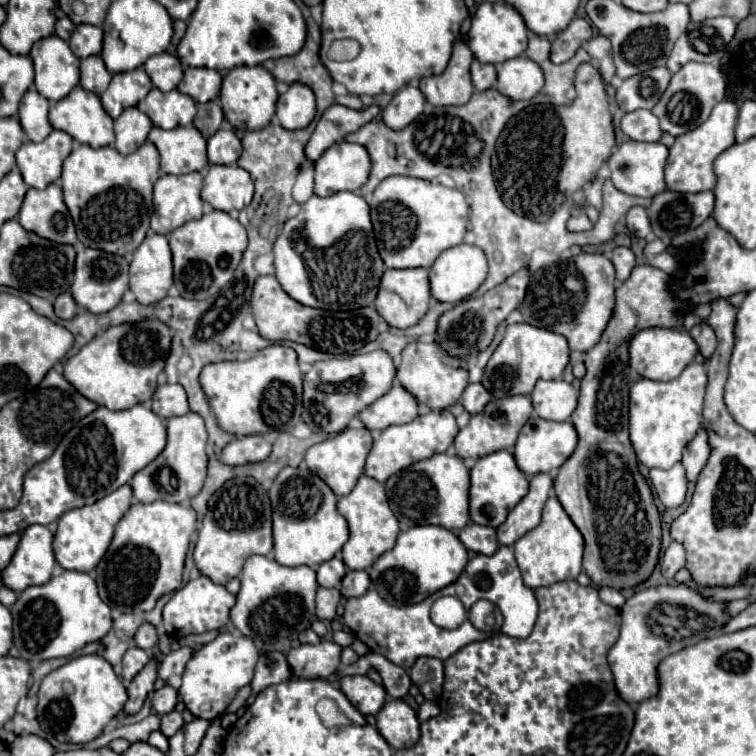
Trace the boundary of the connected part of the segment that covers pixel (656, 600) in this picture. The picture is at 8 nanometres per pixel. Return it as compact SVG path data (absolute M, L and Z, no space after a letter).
M662 584L636 592L622 606L622 628L616 644L608 654L610 668L614 672L616 688L620 696L638 704L658 692L658 664L668 656L700 640L722 634L728 614L724 612L726 602L706 600L696 588L684 584Z

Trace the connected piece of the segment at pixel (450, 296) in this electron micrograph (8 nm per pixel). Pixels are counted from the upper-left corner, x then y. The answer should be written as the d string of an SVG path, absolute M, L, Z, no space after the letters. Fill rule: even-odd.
M458 244L454 248L448 248L438 256L434 266L430 268L432 296L440 302L458 304L478 290L478 286L486 280L486 274L488 274L488 262L482 248L470 244Z

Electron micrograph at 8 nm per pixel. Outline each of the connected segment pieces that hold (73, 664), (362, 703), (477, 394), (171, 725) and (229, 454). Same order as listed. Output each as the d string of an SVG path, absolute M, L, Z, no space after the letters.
M98 654L78 656L42 680L38 690L38 722L58 742L84 744L100 736L104 726L122 712L126 700L126 688L108 660Z
M344 676L340 688L362 714L378 714L386 702L384 686L372 682L368 676Z
M468 384L462 394L462 404L470 414L478 414L490 400L490 392L482 384Z
M174 710L174 712L168 712L168 714L162 716L160 732L170 738L170 736L174 736L182 726L184 726L184 718L182 718L182 714L180 714L178 710Z
M244 436L234 442L230 442L222 454L220 460L230 466L248 464L248 462L262 462L270 456L272 442L268 442L264 436Z

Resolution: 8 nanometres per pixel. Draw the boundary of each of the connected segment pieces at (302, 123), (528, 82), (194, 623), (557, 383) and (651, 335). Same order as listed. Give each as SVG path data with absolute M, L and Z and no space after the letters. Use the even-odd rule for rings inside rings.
M300 82L290 84L290 88L278 98L276 114L286 130L306 128L316 114L316 98L312 88Z
M518 56L498 64L498 92L512 100L530 100L544 86L542 68L528 60L528 56Z
M208 576L190 580L184 588L176 590L168 604L164 606L164 630L172 638L182 638L188 634L202 634L208 630L222 628L230 622L230 610L236 604L236 596L230 594L224 586L214 584Z
M538 380L530 398L540 418L564 422L576 408L578 390L564 380Z
M646 328L640 330L630 342L630 366L644 378L650 380L674 380L698 354L698 344L692 340L688 330L678 328Z

